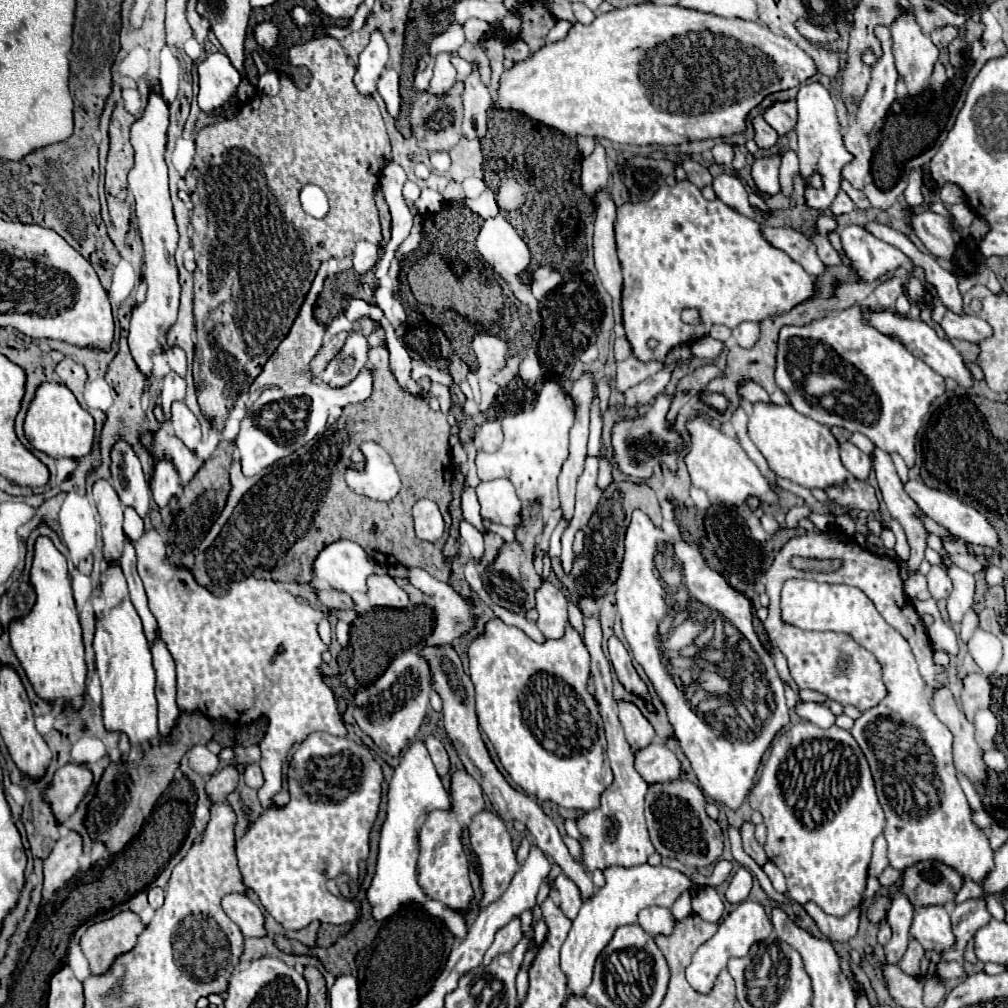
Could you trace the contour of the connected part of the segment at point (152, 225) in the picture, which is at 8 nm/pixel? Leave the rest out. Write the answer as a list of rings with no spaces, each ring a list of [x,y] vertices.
[[[150,95],[144,115],[132,125],[132,147],[136,151],[136,163],[128,173],[128,185],[136,199],[138,229],[144,243],[144,281],[148,285],[146,301],[132,311],[128,345],[138,369],[150,377],[152,375],[152,355],[162,353],[166,343],[166,333],[174,325],[180,303],[180,283],[174,253],[178,247],[178,227],[174,221],[170,191],[168,191],[168,167],[164,161],[166,151],[166,131],[168,131],[168,107],[162,95]]]

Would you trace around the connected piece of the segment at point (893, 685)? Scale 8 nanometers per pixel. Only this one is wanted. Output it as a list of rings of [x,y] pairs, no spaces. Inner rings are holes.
[[[786,581],[782,589],[782,619],[800,629],[846,631],[880,659],[888,699],[856,719],[852,737],[870,763],[878,801],[886,813],[884,837],[888,841],[890,867],[904,871],[920,861],[938,861],[956,869],[964,879],[982,883],[994,869],[994,851],[984,831],[972,821],[972,809],[952,763],[952,735],[930,709],[928,695],[924,693],[926,683],[918,673],[908,641],[884,621],[874,603],[858,587],[842,583]],[[878,719],[902,723],[902,733],[894,733],[894,741],[868,741],[866,727]]]

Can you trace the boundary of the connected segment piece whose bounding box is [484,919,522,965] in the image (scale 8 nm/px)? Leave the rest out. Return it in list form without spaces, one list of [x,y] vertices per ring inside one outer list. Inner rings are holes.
[[[514,919],[512,923],[508,923],[508,927],[502,927],[498,933],[496,933],[496,939],[494,943],[490,945],[490,949],[486,951],[484,955],[484,965],[490,963],[490,959],[500,955],[500,953],[506,953],[506,951],[512,951],[518,941],[522,939],[522,931],[520,931],[520,921]]]

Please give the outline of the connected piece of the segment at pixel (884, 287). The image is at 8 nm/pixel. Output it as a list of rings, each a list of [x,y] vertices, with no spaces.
[[[892,277],[892,279],[888,279],[888,281],[884,281],[884,283],[880,283],[880,285],[876,287],[874,297],[876,297],[876,301],[878,301],[880,305],[884,305],[884,307],[894,307],[894,303],[896,303],[896,299],[898,299],[898,295],[900,295],[902,291],[904,291],[902,279]]]

